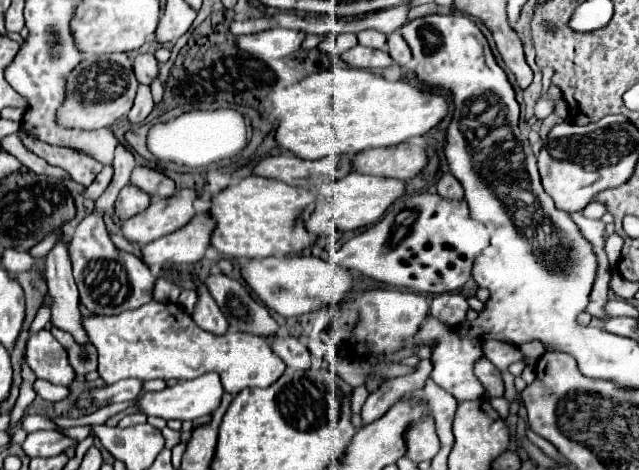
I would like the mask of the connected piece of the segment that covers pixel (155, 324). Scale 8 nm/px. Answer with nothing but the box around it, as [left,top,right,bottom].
[84,302,286,396]

